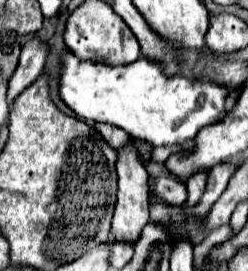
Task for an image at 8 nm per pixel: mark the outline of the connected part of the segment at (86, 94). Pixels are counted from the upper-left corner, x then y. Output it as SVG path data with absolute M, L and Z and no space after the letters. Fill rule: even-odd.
M69 52L63 58L63 66L59 94L79 118L119 126L133 138L145 140L153 146L171 146L193 140L201 128L223 120L227 114L225 100L229 90L223 84L167 76L147 58L139 58L127 66L107 66L79 60Z

